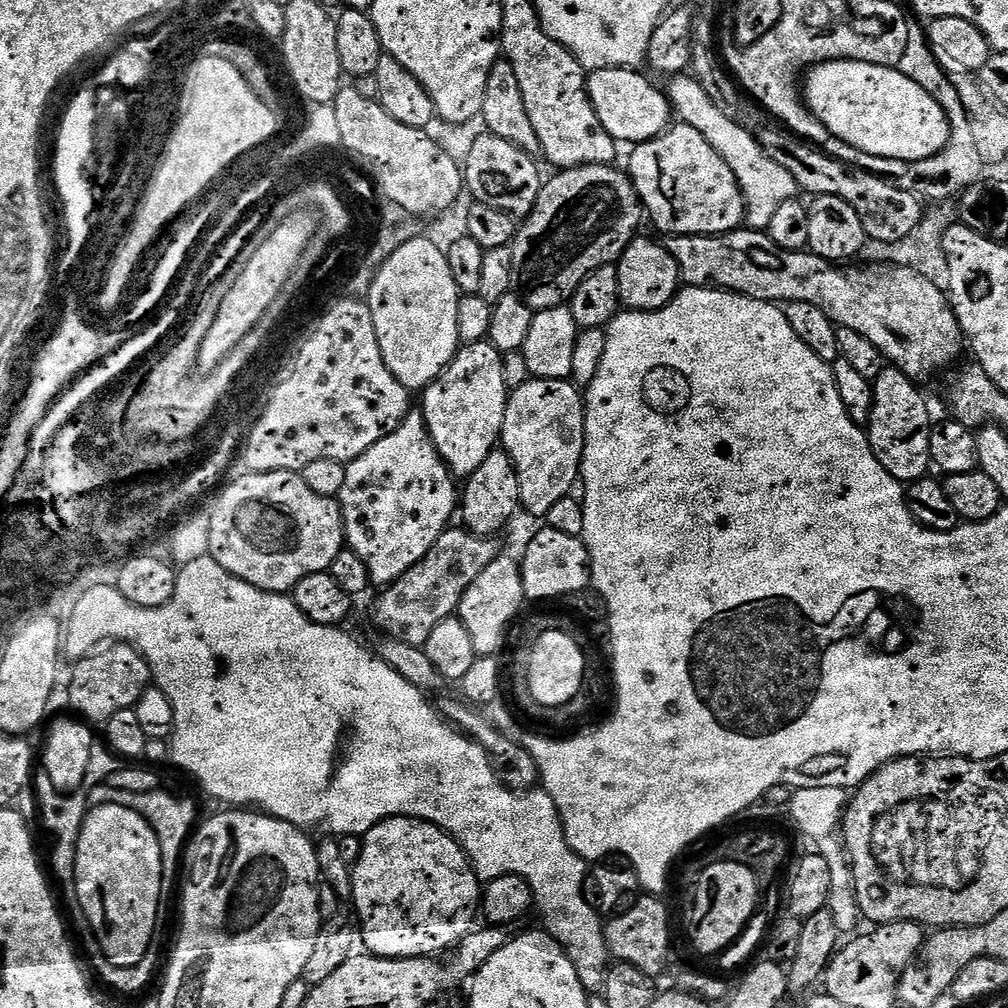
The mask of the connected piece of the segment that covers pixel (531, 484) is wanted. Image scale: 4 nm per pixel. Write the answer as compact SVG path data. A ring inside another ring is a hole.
M529 378L520 388L511 389L508 405L506 406L506 414L502 422L499 443L502 445L503 451L507 452L509 458L512 459L512 465L516 467L516 477L518 478L518 486L520 487L520 502L523 511L528 511L532 516L540 516L540 518L547 517L548 512L554 506L554 502L558 502L563 496L569 495L573 491L572 487L575 484L577 487L578 484L580 460L584 456L584 396L581 389L568 378L560 380Z

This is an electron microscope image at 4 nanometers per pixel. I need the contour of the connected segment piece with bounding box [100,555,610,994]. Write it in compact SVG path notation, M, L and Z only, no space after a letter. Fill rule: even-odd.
M211 555L198 558L194 562L183 565L176 577L176 593L168 604L158 606L160 612L136 612L136 604L128 608L124 604L127 598L120 600L123 594L116 596L116 604L100 604L104 608L104 620L108 620L108 612L116 608L116 612L124 612L124 641L143 654L151 668L151 675L161 692L168 695L172 708L176 711L172 736L172 756L180 768L193 772L200 779L200 784L216 800L225 800L228 806L255 806L267 815L278 820L285 820L297 826L308 824L325 824L336 838L346 836L363 837L376 824L388 820L391 816L415 816L417 820L428 820L437 824L451 836L455 836L467 849L468 858L476 869L481 881L497 880L503 876L521 876L532 885L535 907L544 915L543 927L547 929L553 940L564 945L564 952L574 962L578 970L578 978L584 983L589 993L596 994L605 987L606 973L609 971L610 949L605 925L601 917L588 903L586 895L586 861L570 847L564 837L564 823L560 821L560 811L556 808L554 798L543 790L529 790L517 794L507 788L492 767L492 760L484 747L469 736L452 727L435 707L428 705L428 700L421 689L414 687L402 674L398 674L375 651L363 648L354 637L340 626L319 624L308 617L295 599L288 594L263 592L245 580L230 573L213 560Z

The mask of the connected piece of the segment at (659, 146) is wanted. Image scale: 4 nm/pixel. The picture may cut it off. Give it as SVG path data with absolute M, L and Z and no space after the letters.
M673 123L653 140L631 149L626 171L647 215L672 236L720 236L745 223L743 190L734 170L689 124Z

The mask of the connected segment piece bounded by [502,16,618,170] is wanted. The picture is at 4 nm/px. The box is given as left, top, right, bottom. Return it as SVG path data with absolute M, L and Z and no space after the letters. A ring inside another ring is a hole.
M504 16L502 52L517 76L517 84L521 87L522 98L525 100L526 114L530 116L530 122L533 123L534 131L541 143L543 158L557 164L555 167L560 170L580 168L583 164L612 164L615 161L618 144L599 121L599 116L588 96L586 78L560 78L560 66L544 64L544 50L530 50L526 16Z

